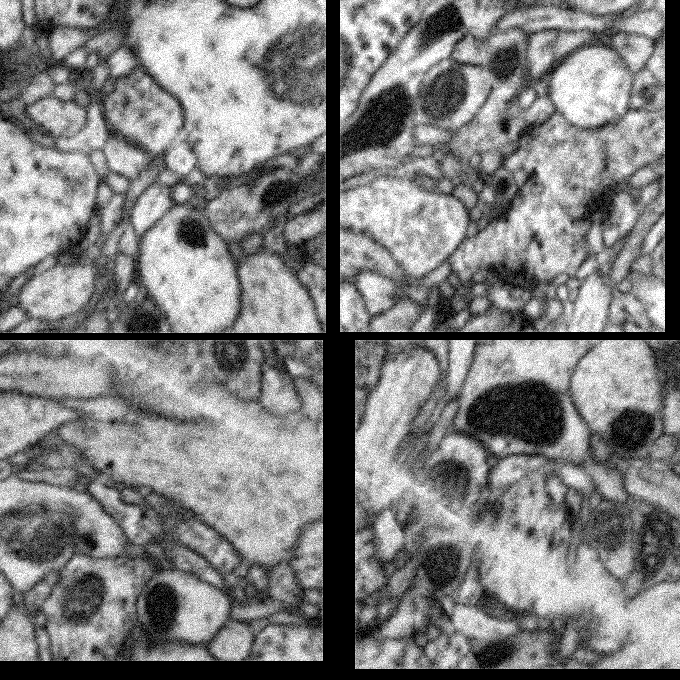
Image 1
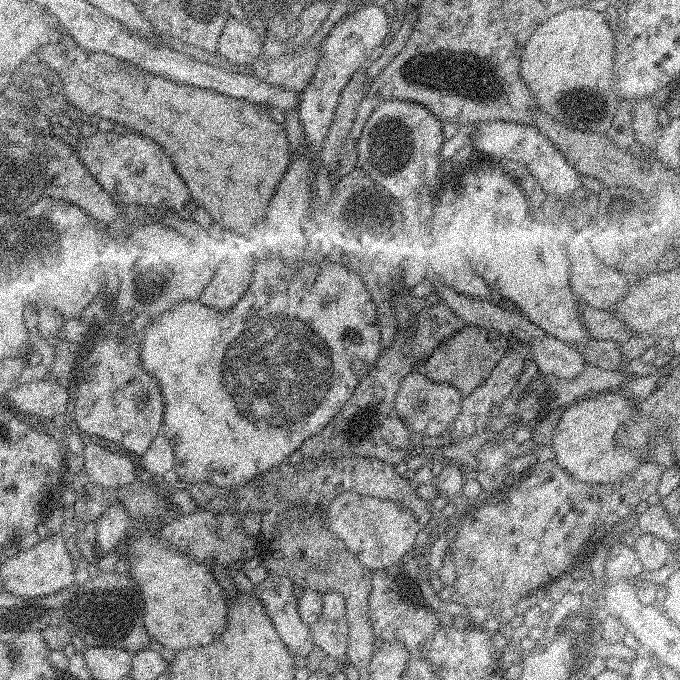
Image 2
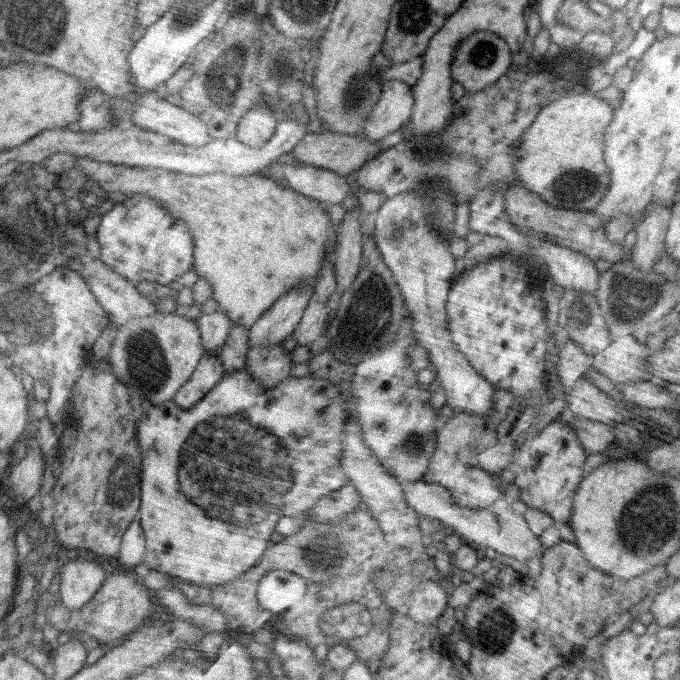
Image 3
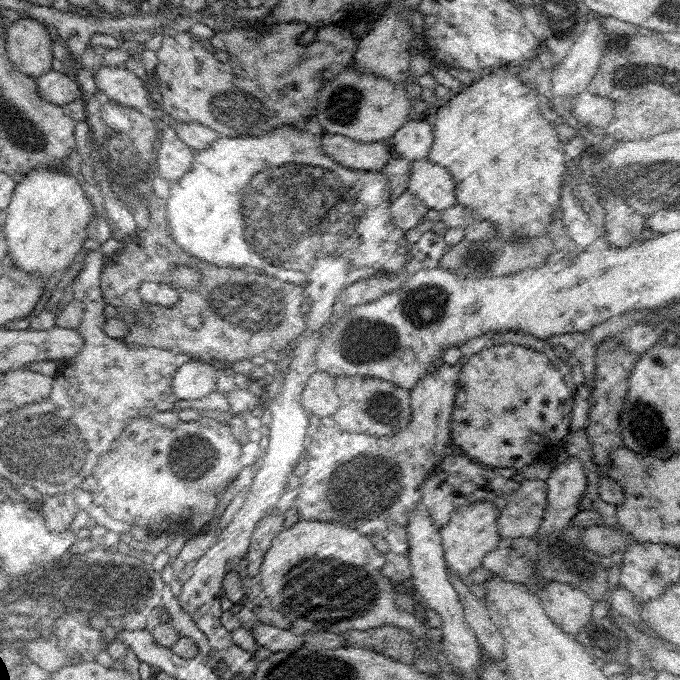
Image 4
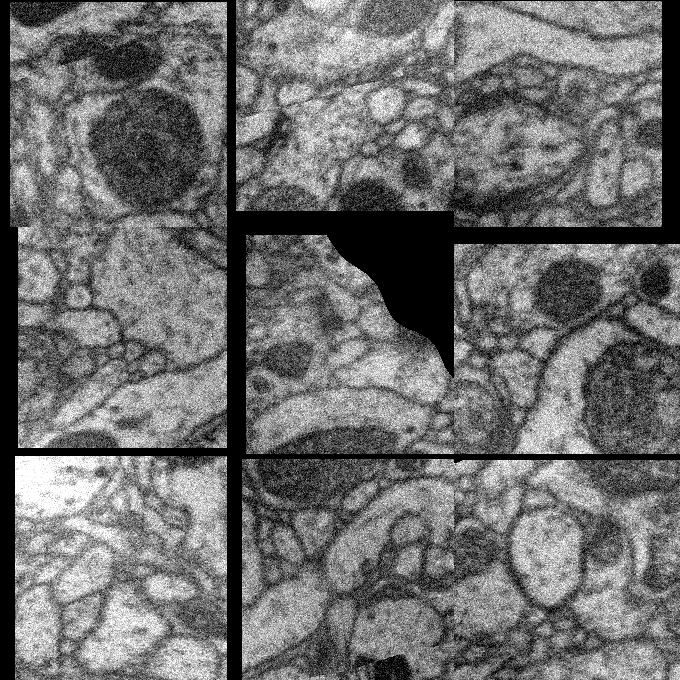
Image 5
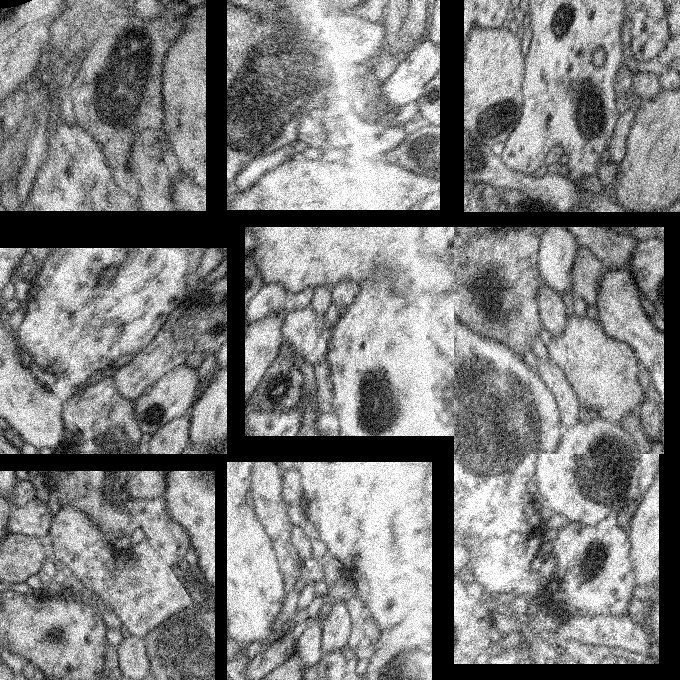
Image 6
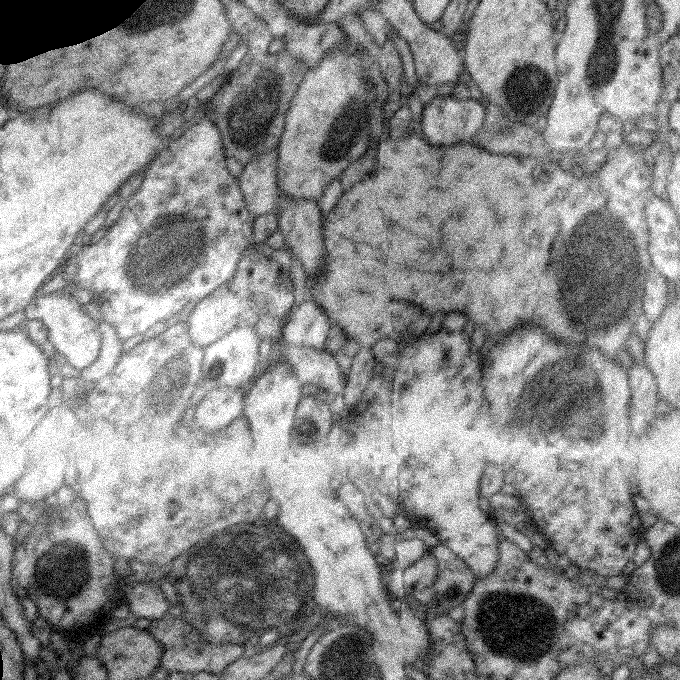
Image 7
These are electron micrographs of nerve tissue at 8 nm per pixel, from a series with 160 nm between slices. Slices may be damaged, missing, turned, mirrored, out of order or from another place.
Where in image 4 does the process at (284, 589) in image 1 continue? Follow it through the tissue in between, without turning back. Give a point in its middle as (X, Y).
(407, 213)

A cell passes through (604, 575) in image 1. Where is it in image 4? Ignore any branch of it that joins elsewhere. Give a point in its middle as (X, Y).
(471, 534)

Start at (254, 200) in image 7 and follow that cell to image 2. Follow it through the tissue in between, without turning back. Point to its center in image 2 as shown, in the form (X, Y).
(239, 43)

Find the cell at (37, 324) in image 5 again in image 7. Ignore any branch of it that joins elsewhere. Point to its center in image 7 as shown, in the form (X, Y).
(221, 407)

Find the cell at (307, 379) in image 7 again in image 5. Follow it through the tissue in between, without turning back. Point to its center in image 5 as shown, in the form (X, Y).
(106, 380)

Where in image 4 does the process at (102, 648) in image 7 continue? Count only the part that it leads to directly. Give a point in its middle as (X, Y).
(28, 45)

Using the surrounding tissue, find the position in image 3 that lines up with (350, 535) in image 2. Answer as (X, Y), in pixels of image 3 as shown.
(374, 592)

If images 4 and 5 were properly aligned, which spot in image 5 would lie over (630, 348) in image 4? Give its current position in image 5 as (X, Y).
(351, 629)

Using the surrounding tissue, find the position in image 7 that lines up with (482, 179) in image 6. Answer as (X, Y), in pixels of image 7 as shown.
(536, 160)

